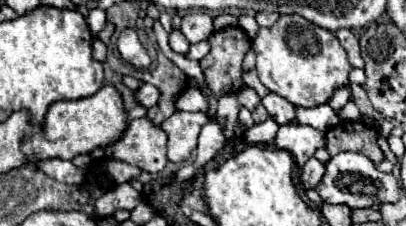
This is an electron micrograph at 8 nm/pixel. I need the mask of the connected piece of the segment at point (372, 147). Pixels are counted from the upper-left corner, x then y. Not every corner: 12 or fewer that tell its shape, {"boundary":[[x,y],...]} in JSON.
{"boundary":[[342,121],[326,133],[330,157],[358,151],[384,159],[378,131],[362,121]]}

